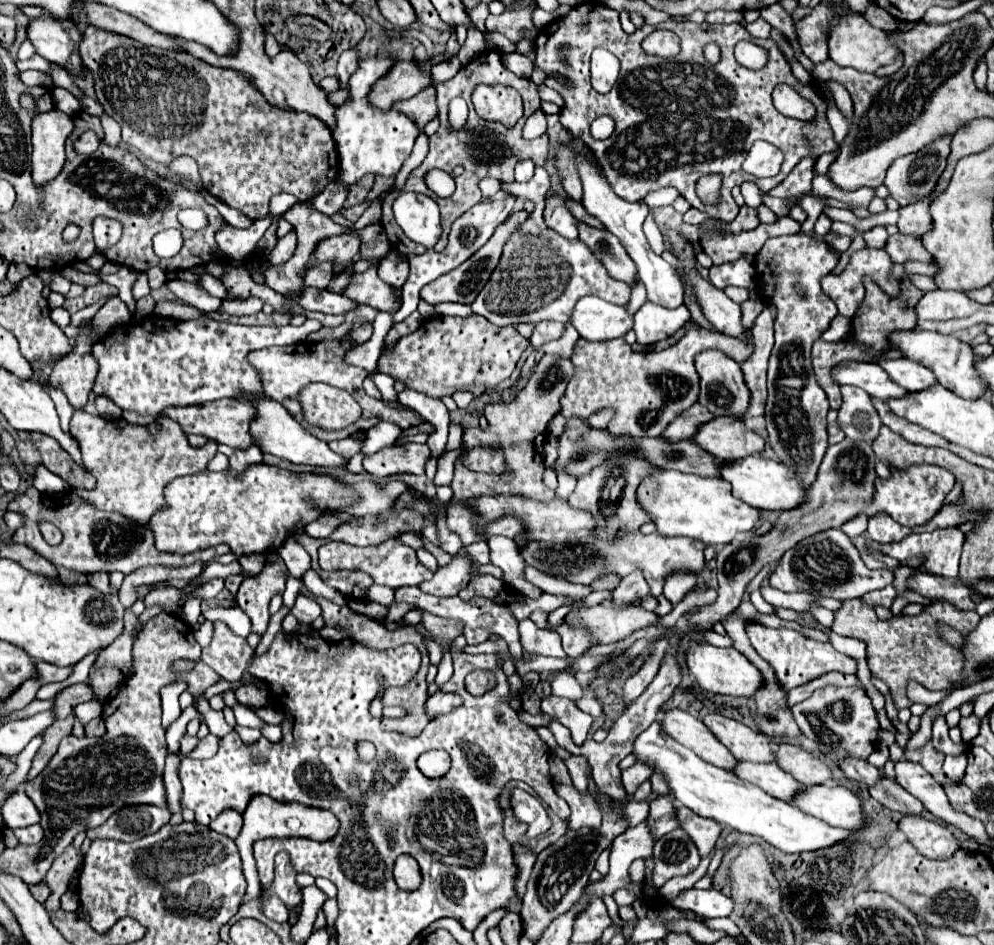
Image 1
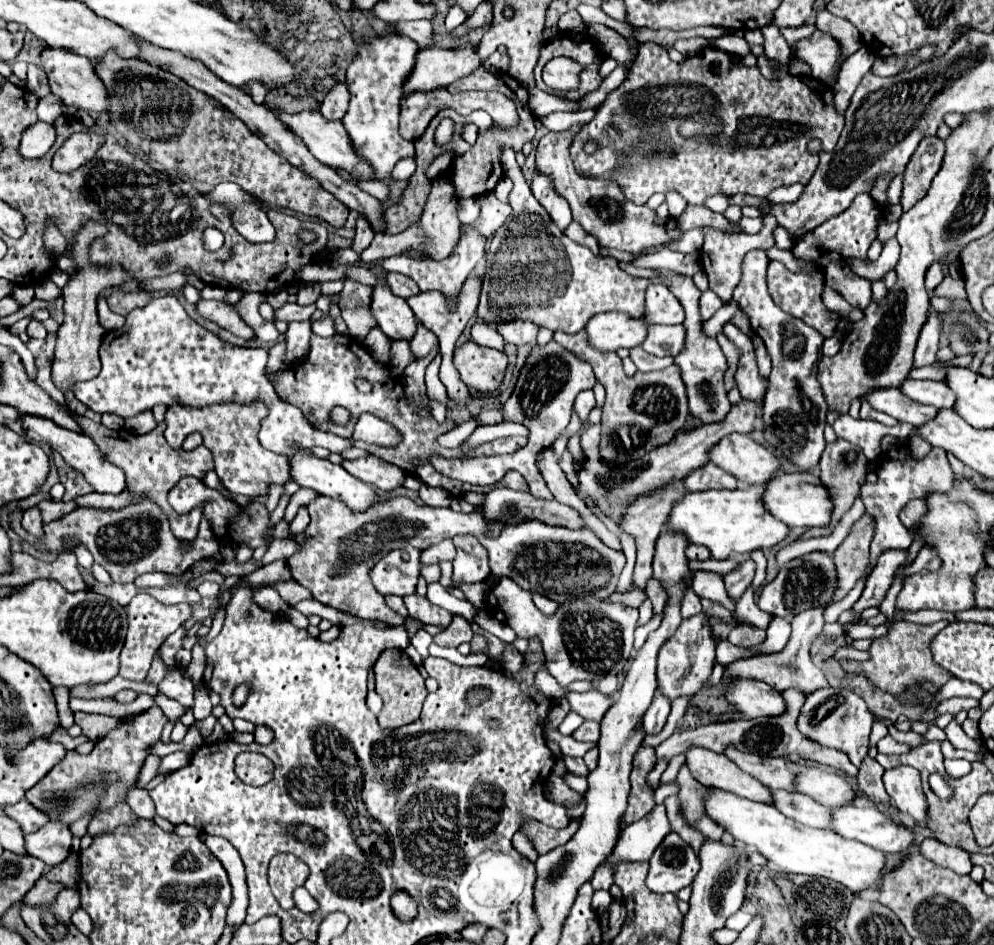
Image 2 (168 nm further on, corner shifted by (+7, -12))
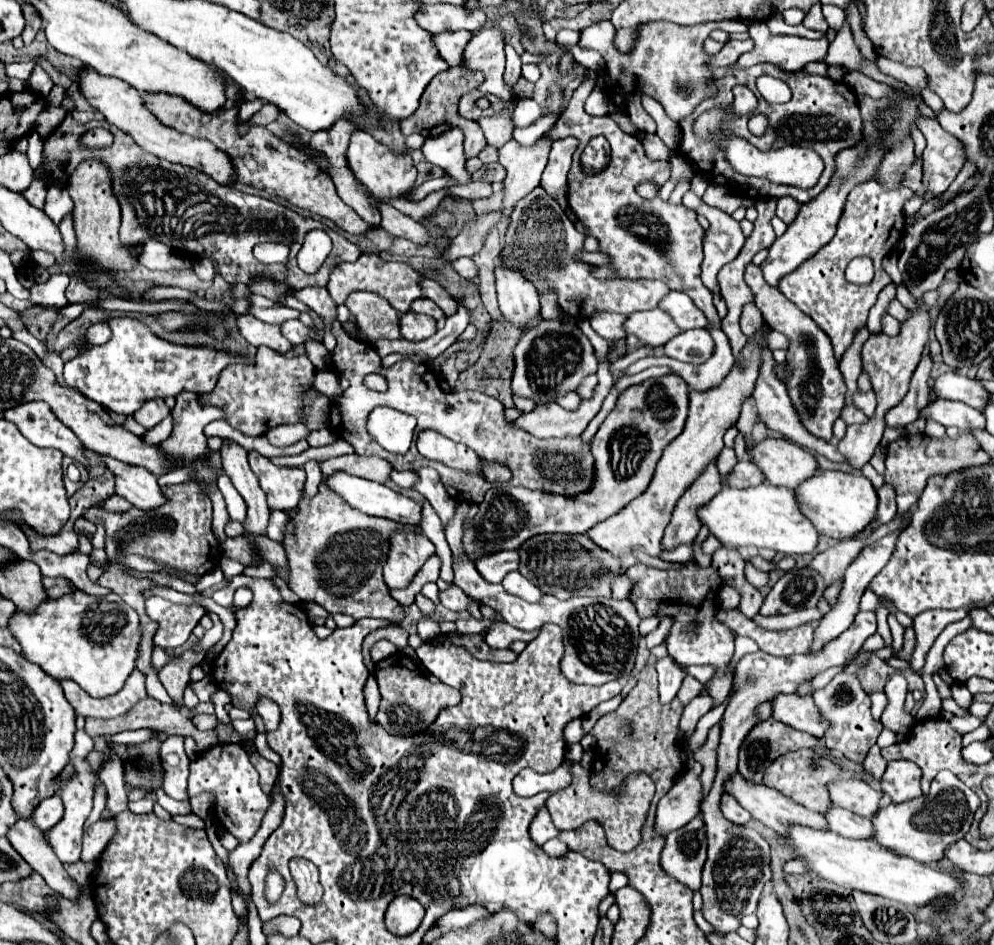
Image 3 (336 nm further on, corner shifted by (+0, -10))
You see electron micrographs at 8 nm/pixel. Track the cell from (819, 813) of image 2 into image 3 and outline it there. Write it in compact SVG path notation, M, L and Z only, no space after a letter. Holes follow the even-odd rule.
M833 806L833 810L829 810L829 814L825 814L829 828L845 838L855 838L855 840L867 840L867 838L875 838L875 828L873 822L869 818L861 818L859 814L853 814L845 808Z

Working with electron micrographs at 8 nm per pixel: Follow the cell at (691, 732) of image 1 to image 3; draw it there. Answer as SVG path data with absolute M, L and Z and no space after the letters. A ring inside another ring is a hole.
M735 774L735 776L727 782L727 790L729 790L729 794L733 794L733 796L737 798L737 802L741 802L741 806L743 806L745 810L751 812L751 816L753 816L755 820L763 822L767 828L771 828L771 830L777 832L779 836L787 836L789 828L795 826L795 824L799 824L799 826L809 826L809 828L815 828L815 830L829 830L829 824L827 824L827 820L825 820L821 814L807 810L805 806L801 806L801 804L797 804L797 802L785 798L783 794L777 794L777 790L773 790L773 788L769 788L769 786L755 786L753 782L745 782L745 780L741 778L741 774Z

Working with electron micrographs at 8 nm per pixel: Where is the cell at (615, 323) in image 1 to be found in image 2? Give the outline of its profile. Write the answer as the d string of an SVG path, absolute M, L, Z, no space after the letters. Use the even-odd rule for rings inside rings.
M622 312L594 314L584 332L588 334L588 344L598 352L616 352L618 348L634 348L646 338L644 320L634 320Z

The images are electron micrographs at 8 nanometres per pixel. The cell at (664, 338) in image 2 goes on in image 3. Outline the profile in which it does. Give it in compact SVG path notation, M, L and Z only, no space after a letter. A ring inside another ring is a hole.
M685 330L665 344L665 354L679 362L699 366L701 362L707 362L711 358L713 348L715 342L707 330Z

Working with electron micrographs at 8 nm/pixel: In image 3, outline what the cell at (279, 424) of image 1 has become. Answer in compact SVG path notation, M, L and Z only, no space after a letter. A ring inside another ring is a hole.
M333 474L333 478L327 478L327 486L341 494L353 508L369 516L389 518L405 526L421 524L423 506L403 494L397 494L385 484L353 478L349 474Z

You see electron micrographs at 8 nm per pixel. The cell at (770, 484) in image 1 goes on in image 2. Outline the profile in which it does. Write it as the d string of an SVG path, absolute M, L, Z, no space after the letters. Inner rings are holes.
M796 472L796 474L782 474L776 476L766 484L766 490L762 494L762 504L766 510L786 526L794 528L810 528L810 526L826 526L830 522L830 498L826 496L826 490L822 484L818 484L818 478L810 472Z

